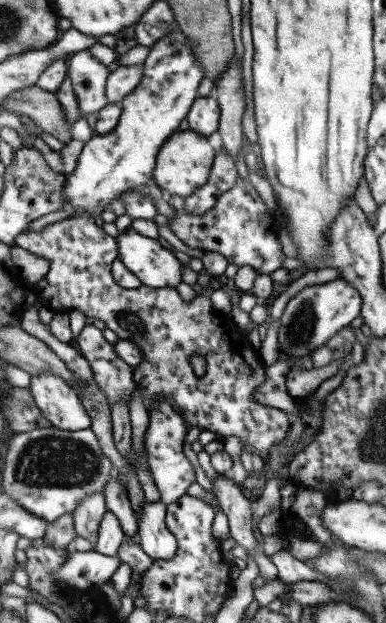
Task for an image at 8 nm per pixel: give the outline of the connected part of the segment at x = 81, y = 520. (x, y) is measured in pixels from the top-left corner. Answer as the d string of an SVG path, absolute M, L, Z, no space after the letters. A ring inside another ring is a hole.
M96 491L88 495L87 499L79 504L79 508L75 512L76 526L80 536L97 542L101 520L108 511L106 494Z

